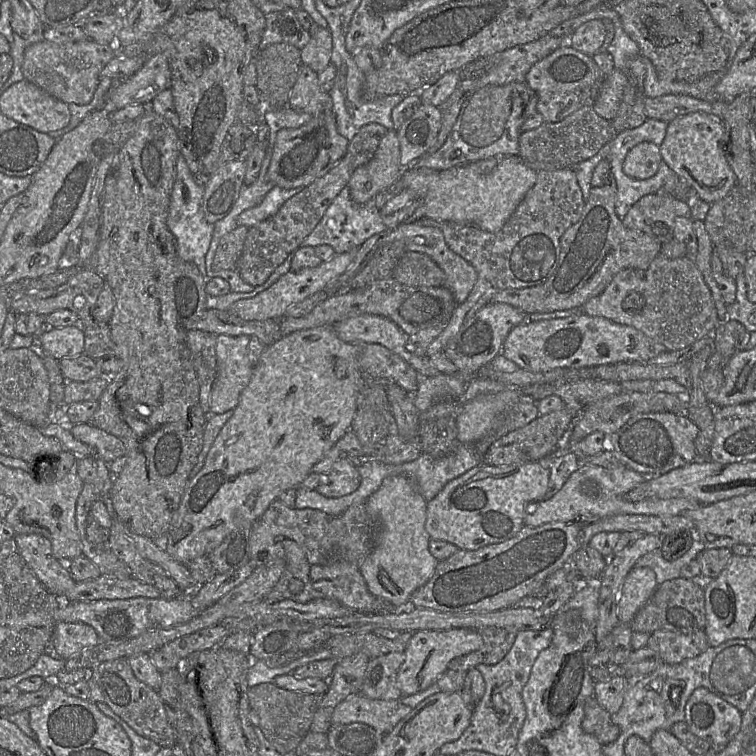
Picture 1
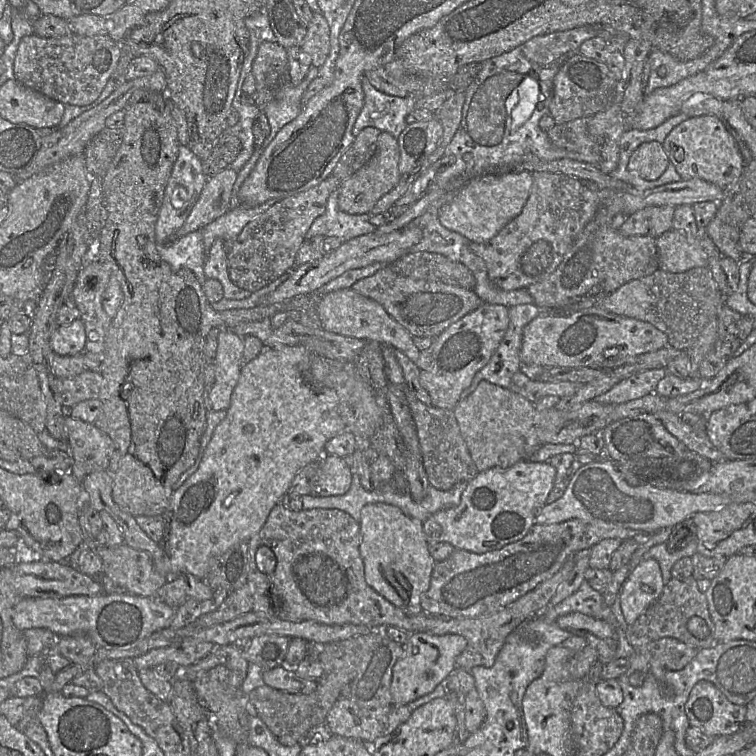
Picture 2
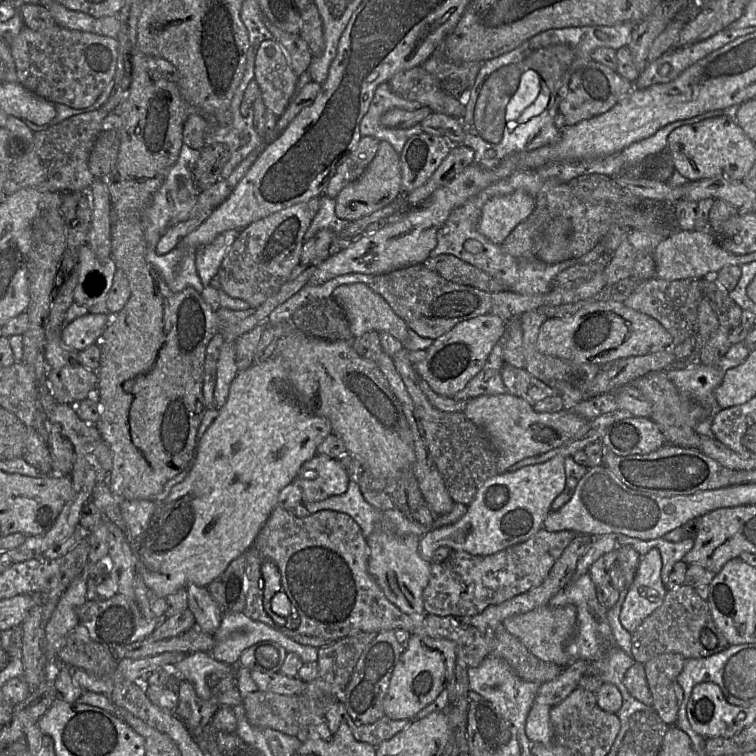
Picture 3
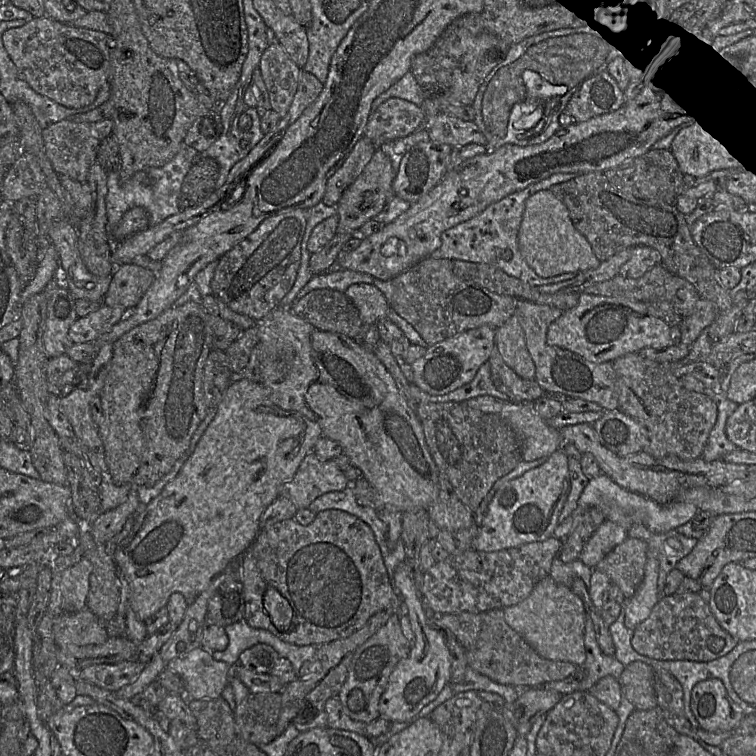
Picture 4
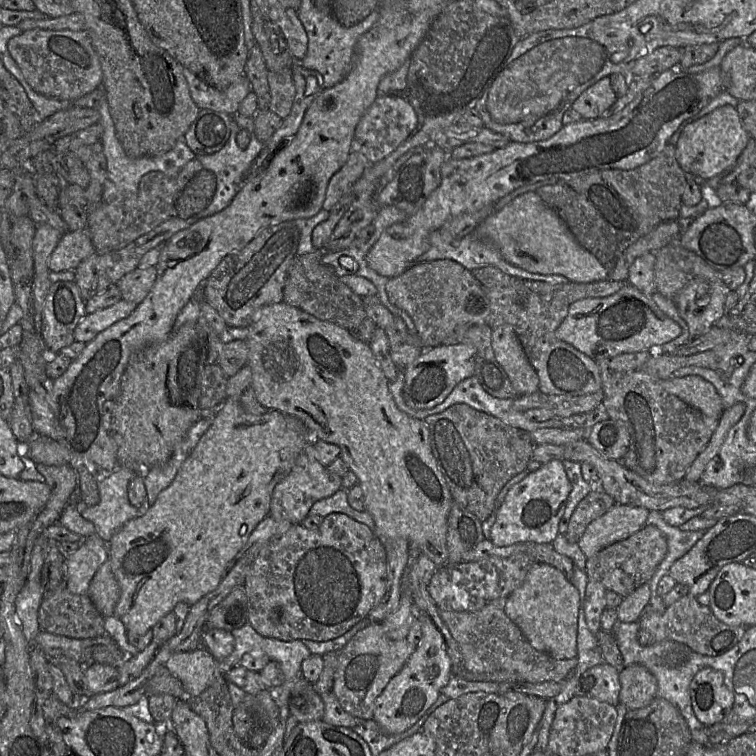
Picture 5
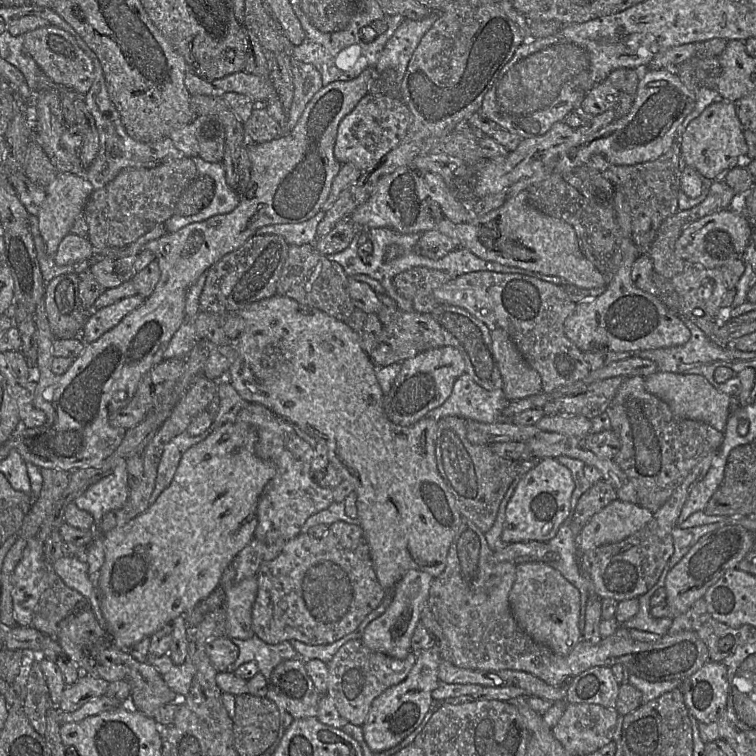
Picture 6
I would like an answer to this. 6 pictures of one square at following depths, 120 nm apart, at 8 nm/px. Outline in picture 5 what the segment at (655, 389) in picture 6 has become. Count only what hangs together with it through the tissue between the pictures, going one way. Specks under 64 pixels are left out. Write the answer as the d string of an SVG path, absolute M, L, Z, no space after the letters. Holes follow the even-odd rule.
M688 375L662 380L663 388L670 394L699 410L704 415L719 419L723 405L714 386L700 376Z

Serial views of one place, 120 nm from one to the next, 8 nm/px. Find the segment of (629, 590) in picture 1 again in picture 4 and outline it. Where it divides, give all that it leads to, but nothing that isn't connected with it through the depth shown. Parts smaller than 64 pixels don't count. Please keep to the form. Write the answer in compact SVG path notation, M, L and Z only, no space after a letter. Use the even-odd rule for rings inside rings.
M648 558L644 578L633 596L626 600L624 625L632 630L646 620L661 599L657 588L659 561Z

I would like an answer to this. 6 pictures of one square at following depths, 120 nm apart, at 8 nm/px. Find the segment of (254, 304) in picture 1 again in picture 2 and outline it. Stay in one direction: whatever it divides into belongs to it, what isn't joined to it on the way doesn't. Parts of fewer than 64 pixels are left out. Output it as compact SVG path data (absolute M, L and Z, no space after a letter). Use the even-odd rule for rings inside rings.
M407 225L388 234L370 233L355 237L321 259L295 267L289 278L275 291L262 298L259 305L280 304L299 295L311 294L352 269L363 268L376 262L391 265L409 253L410 249L421 241L422 236L423 232L419 227Z

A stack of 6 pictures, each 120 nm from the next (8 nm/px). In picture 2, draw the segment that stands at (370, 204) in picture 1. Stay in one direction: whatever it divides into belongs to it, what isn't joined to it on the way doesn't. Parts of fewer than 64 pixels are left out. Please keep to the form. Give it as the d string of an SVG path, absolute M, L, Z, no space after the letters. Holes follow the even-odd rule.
M339 188L333 191L328 199L324 214L314 220L306 233L306 239L321 235L323 237L336 237L342 243L376 231L376 227L369 221L374 210L366 214L348 214L338 206Z

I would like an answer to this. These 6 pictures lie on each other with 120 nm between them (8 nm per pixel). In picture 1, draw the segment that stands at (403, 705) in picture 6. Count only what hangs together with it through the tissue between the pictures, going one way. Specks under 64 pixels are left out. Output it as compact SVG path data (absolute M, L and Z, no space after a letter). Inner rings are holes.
M400 475L384 478L380 488L365 501L365 509L374 523L373 548L360 565L369 592L392 606L404 606L411 594L426 584L439 561L430 553L430 536L425 530L427 501L417 491L413 481ZM455 628L449 630L419 630L412 634L405 653L405 660L398 669L397 685L402 696L409 696L425 690L448 670L453 659L480 649L484 644L478 629Z

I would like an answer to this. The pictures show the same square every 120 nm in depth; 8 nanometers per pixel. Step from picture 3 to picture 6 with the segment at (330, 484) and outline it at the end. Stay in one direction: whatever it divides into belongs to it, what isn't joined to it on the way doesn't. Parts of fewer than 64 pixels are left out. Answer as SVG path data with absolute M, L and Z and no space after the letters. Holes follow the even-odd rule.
M249 402L238 413L236 421L255 429L255 454L276 469L275 476L268 482L259 498L254 538L266 544L273 544L278 539L287 542L301 533L302 526L311 515L330 506L333 502L333 489L321 487L314 481L311 472L314 450L297 436L295 425L265 406Z

